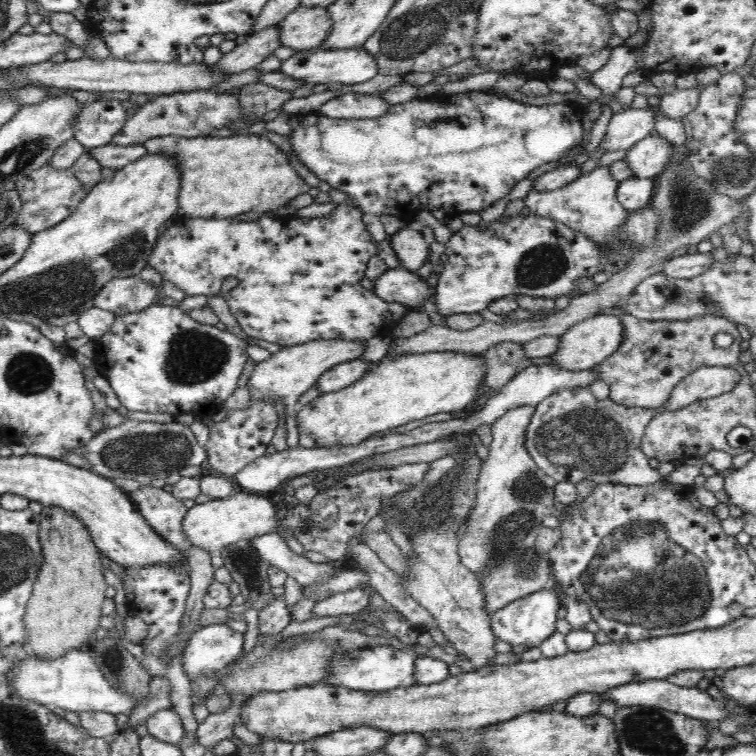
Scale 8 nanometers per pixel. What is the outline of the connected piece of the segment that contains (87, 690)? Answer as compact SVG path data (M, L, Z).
M89 648L80 650L70 650L66 656L54 658L42 658L38 656L28 655L24 660L18 660L18 666L12 670L12 687L18 696L34 703L38 703L48 708L60 707L64 711L72 712L108 712L112 715L124 714L129 715L134 708L138 708L142 701L134 701L134 697L130 697L128 693L120 692L119 688L114 688L104 679L104 675L98 666L96 666L92 653Z

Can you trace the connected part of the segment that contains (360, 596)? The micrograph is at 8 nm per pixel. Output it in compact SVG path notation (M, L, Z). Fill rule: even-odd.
M361 587L354 590L339 592L322 601L316 601L312 610L314 617L340 616L340 614L360 613L365 606L370 605L370 593L363 591Z

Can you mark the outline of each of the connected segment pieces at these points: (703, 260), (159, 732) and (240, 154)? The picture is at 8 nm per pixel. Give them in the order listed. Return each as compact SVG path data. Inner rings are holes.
M697 251L694 254L685 253L666 262L664 268L662 268L662 273L674 278L691 279L702 274L702 272L706 272L712 264L714 264L712 251L704 253Z
M173 709L160 710L144 723L150 735L162 742L178 745L183 739L183 722Z
M260 135L157 136L143 145L148 154L164 154L178 161L178 169L182 172L179 217L221 220L247 212L262 216L286 207L296 196L310 190L288 156Z

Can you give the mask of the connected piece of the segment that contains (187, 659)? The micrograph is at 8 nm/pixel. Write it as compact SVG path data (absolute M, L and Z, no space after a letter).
M224 623L211 624L194 632L182 656L188 679L195 682L230 665L242 654L244 635Z

